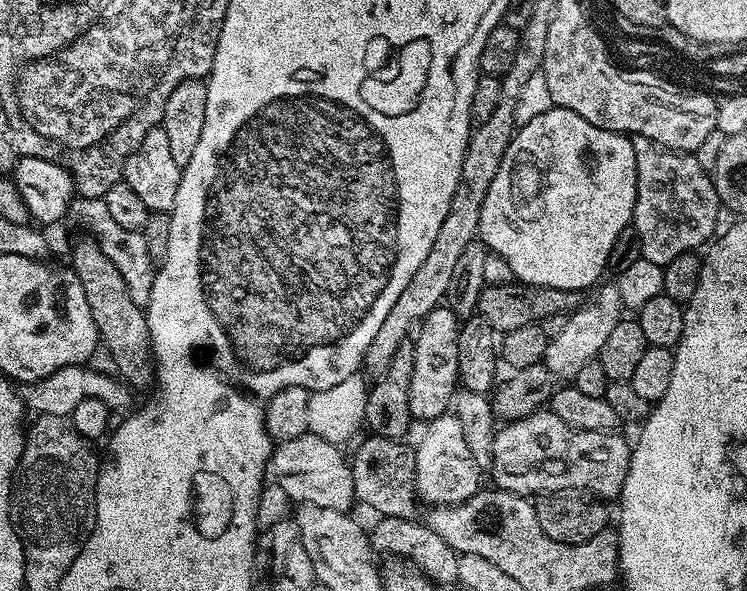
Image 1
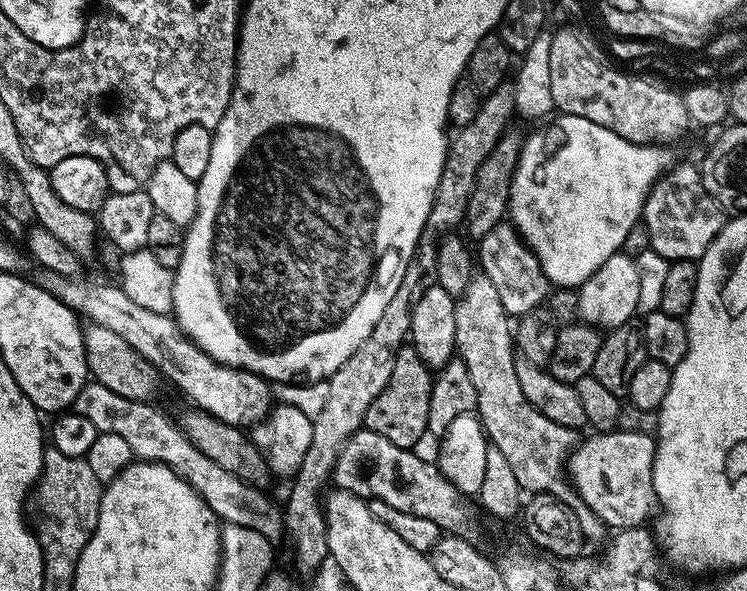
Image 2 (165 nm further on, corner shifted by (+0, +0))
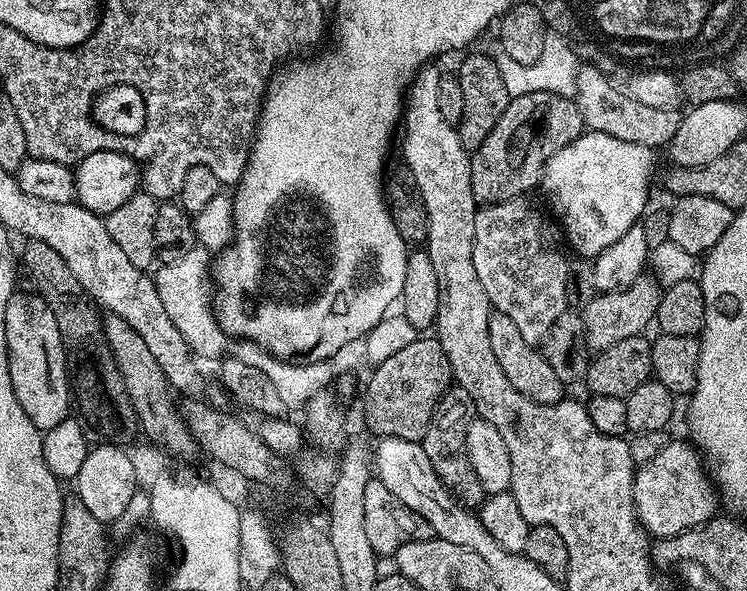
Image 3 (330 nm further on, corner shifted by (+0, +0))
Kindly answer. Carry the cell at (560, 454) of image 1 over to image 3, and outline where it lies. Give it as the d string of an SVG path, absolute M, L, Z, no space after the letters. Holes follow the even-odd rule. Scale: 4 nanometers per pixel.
M673 439L650 462L646 462L637 471L634 482L634 498L636 499L636 517L640 519L644 531L652 538L677 536L691 528L698 528L707 520L717 515L718 500L714 495L714 484L706 471L705 461L701 453L691 443Z

